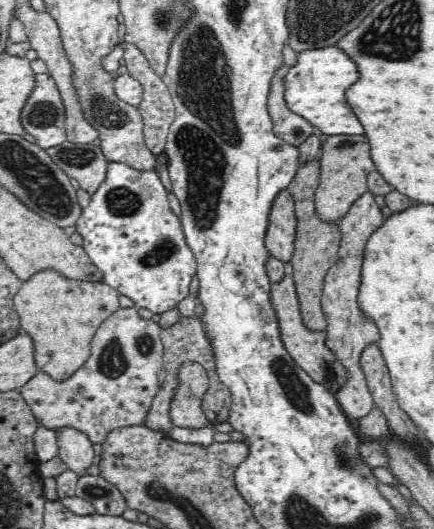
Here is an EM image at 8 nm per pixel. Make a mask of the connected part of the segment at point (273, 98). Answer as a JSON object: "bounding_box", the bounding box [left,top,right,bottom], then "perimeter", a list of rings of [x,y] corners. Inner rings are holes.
{"bounding_box":[267,64,317,148],"perimeter":[[[281,64],[271,78],[267,102],[268,114],[273,124],[274,134],[287,145],[298,148],[314,132],[317,132],[317,129],[306,119],[291,113],[291,110],[287,107],[282,79],[288,69],[287,64]]]}

